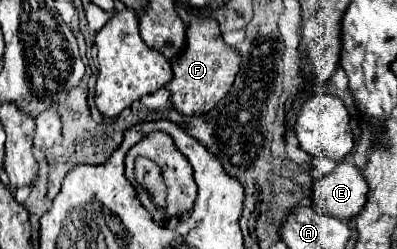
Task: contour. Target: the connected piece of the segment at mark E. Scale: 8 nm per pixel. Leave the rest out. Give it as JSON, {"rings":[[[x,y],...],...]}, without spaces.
{"rings":[[[339,162],[331,174],[313,182],[311,199],[316,212],[351,220],[361,212],[367,192],[361,170],[351,162]]]}

